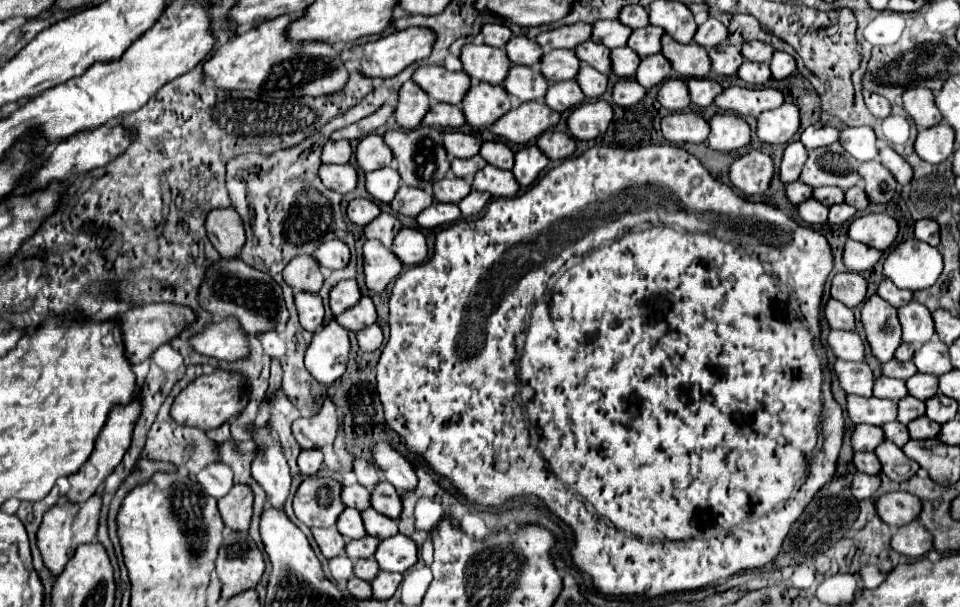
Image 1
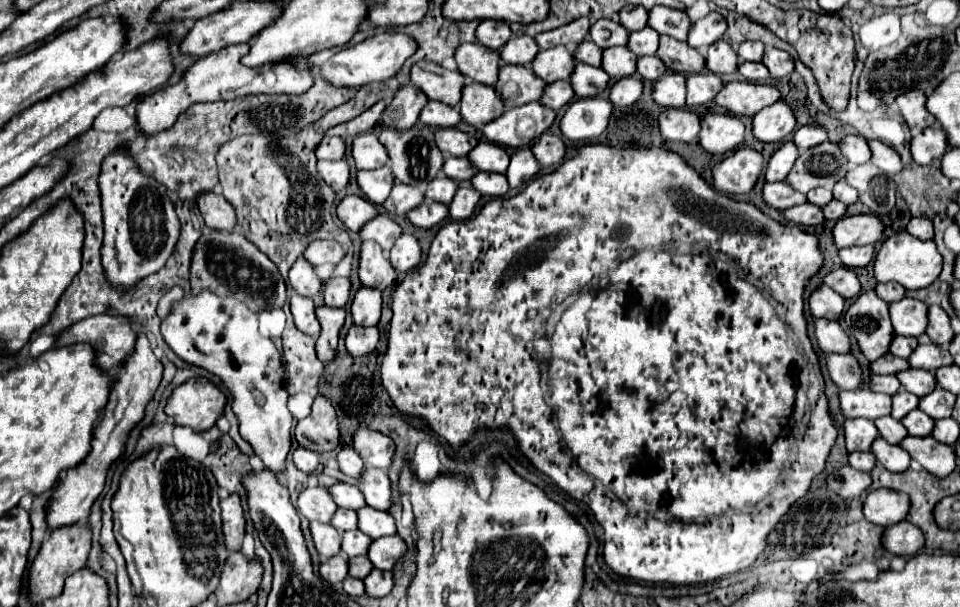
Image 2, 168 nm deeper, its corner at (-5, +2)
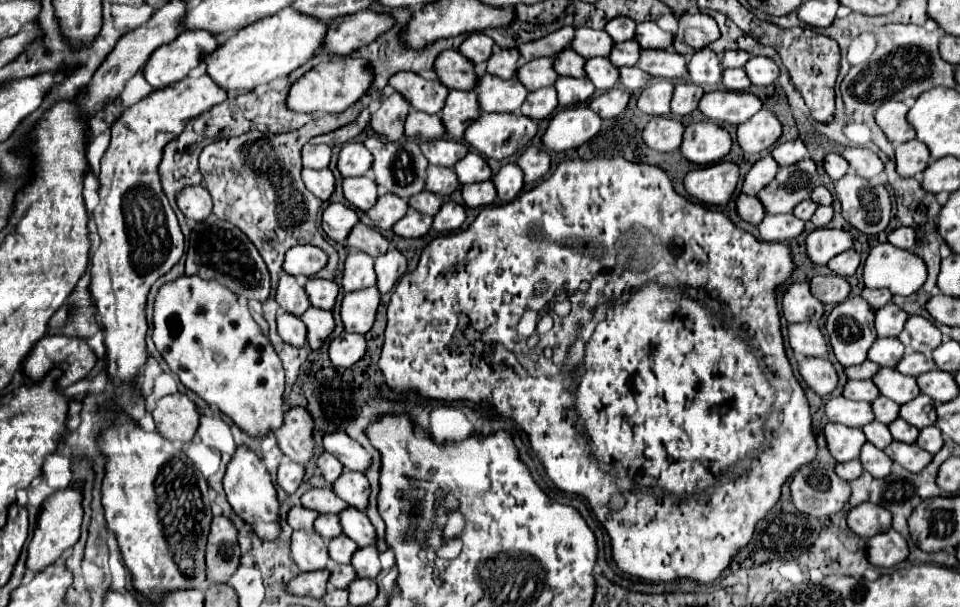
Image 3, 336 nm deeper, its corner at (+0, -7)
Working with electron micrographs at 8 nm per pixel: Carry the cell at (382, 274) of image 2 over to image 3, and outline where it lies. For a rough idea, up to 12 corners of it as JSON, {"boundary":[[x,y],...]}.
{"boundary":[[352,253],[344,263],[346,293],[376,285],[374,259]]}

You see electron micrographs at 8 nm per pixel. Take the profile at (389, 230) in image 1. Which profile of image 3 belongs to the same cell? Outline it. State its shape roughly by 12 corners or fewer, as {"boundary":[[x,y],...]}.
{"boundary":[[358,225],[350,231],[348,247],[374,259],[388,251],[388,239],[376,229]]}

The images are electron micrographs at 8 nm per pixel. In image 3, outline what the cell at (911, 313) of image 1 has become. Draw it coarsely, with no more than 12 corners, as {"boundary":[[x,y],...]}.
{"boundary":[[888,303],[876,311],[878,337],[898,337],[906,311]]}

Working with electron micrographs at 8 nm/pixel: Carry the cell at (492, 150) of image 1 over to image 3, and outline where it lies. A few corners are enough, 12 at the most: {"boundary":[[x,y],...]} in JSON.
{"boundary":[[478,153],[456,163],[462,185],[492,179],[492,169]]}

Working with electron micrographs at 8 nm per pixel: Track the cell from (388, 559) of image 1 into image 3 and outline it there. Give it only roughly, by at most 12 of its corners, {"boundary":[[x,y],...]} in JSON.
{"boundary":[[374,545],[352,557],[358,577],[376,579],[382,571]]}

